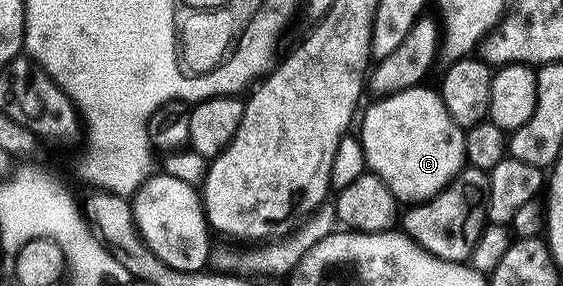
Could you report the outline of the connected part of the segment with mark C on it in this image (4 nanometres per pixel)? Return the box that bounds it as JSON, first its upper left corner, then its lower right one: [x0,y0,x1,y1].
[360,86,467,205]

